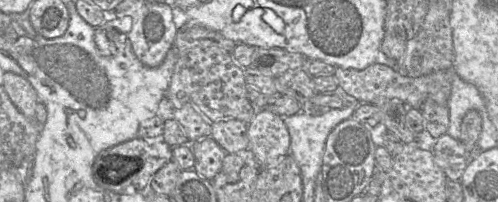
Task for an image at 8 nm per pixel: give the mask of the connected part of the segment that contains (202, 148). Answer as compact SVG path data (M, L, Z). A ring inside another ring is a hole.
M211 136L189 144L194 155L194 170L200 176L213 180L222 168L226 152Z

